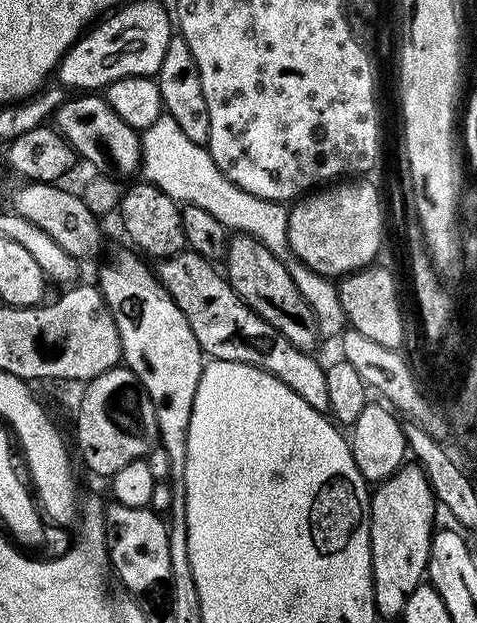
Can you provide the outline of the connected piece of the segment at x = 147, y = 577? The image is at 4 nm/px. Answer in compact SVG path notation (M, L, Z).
M114 503L106 506L103 515L103 535L107 542L107 560L130 596L155 597L168 588L171 580L169 535L167 521L148 507L125 507Z

